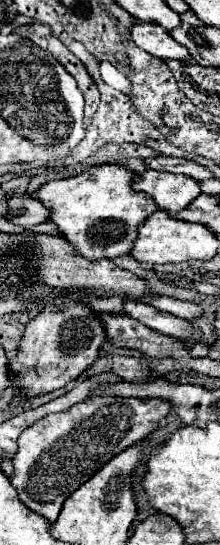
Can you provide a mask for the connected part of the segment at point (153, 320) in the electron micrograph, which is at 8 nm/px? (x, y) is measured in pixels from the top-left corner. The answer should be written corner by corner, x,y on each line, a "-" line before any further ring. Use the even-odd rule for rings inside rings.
125,301
123,303
123,313
127,317
133,317
147,325
153,331
159,331
169,337
179,337
179,339
199,339
199,331
191,327
189,321
173,317
171,313
163,313
151,305
139,303
139,301

